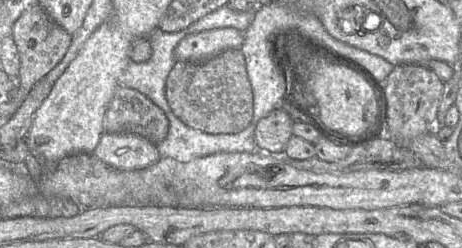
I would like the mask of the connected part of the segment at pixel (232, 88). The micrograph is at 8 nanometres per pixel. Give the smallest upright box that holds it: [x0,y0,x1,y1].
[166,48,254,134]

